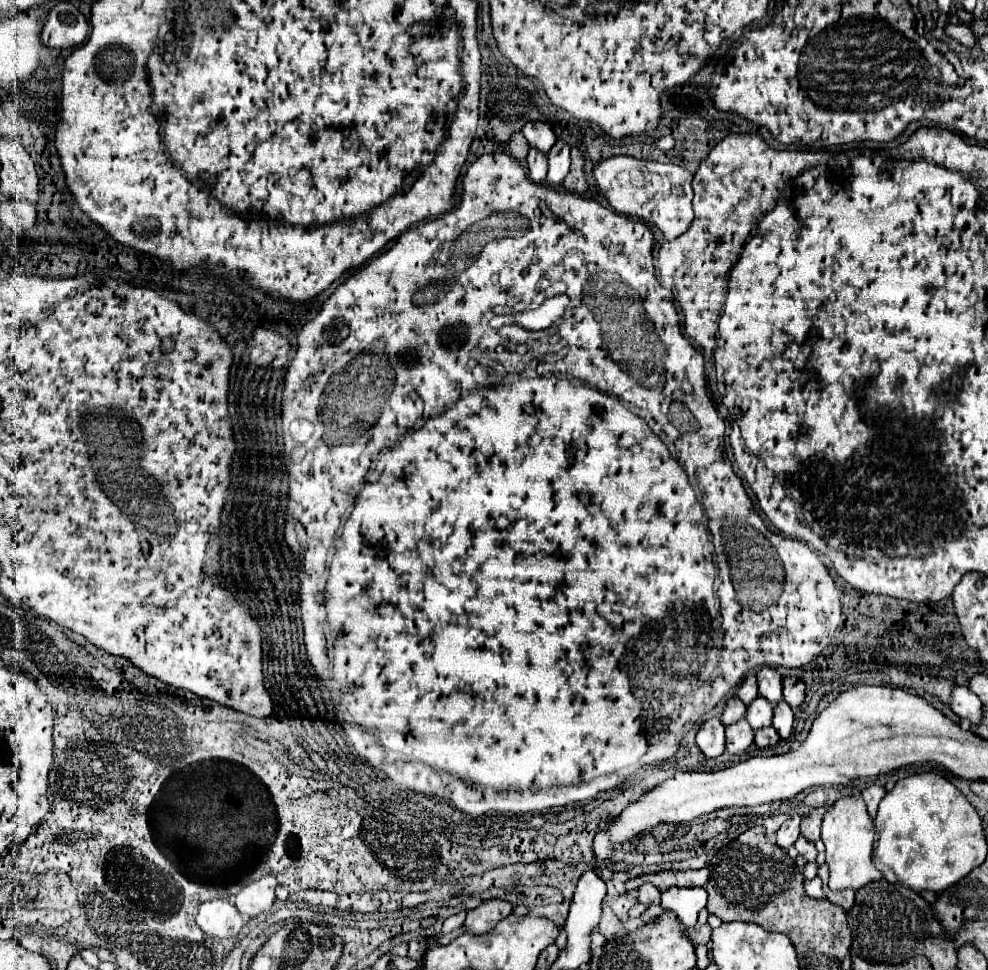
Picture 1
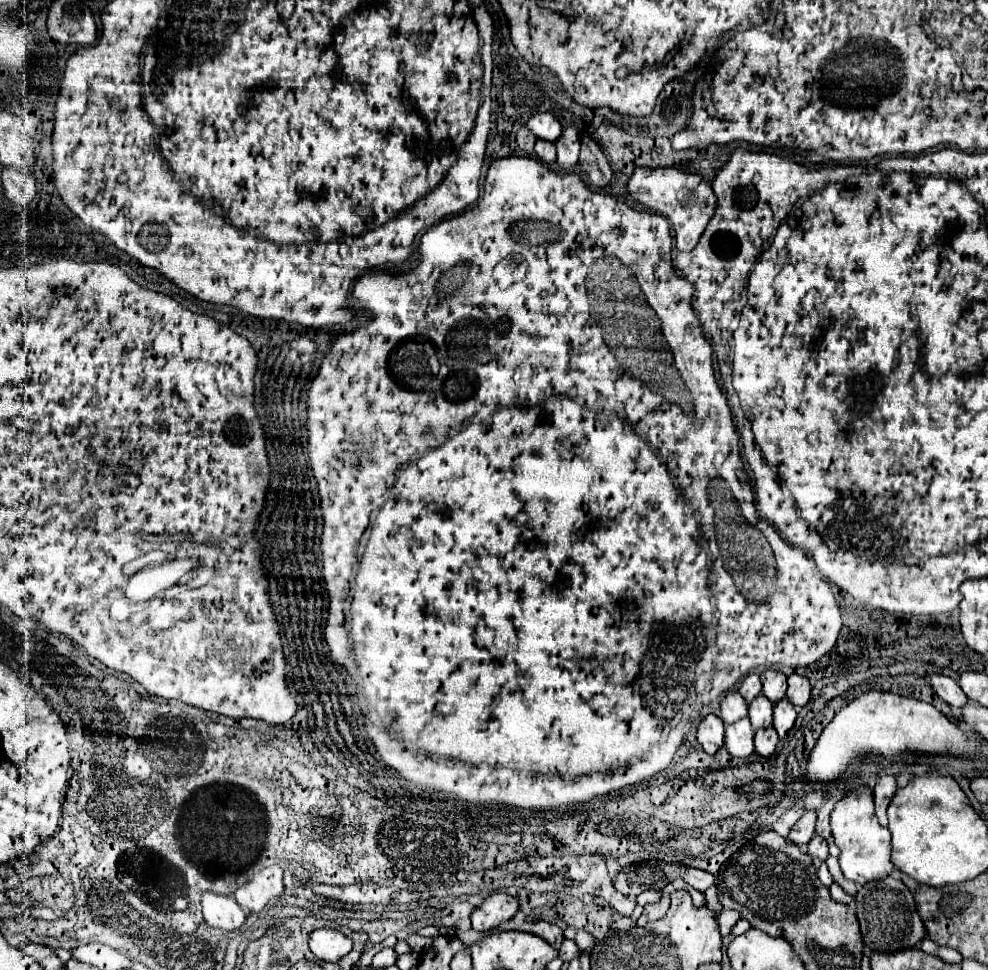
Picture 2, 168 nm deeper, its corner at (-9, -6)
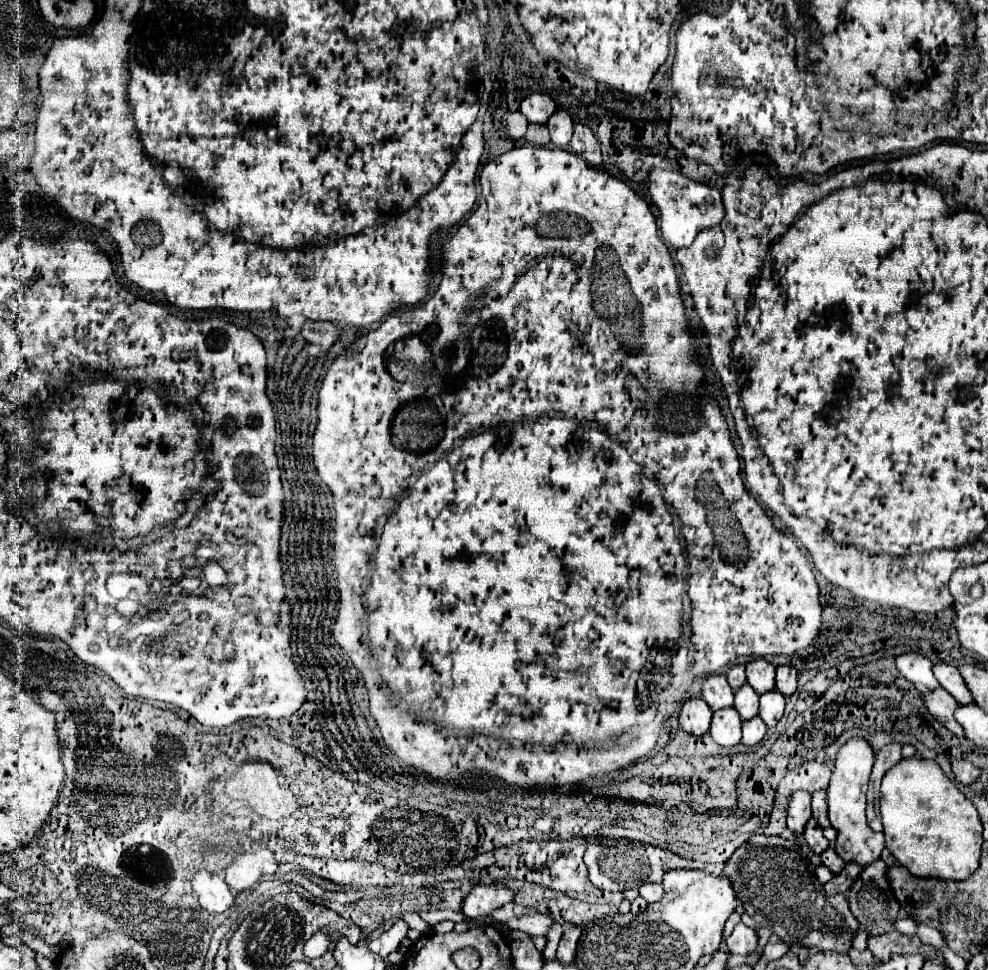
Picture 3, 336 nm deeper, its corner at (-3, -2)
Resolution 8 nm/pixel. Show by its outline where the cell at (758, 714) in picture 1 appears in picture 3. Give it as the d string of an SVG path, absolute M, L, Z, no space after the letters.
M743 685L735 693L735 709L739 711L743 721L757 717L759 715L759 695L749 685Z

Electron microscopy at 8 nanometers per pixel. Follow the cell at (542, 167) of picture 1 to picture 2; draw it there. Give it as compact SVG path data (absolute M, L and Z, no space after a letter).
M537 139L535 143L535 153L541 161L545 163L555 163L555 145L551 141L543 141L543 139Z

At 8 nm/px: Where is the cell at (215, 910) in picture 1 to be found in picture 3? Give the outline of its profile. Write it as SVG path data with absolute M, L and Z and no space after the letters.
M199 871L193 877L193 891L199 897L199 905L213 915L227 911L235 901L225 879L219 875L213 875L209 871Z

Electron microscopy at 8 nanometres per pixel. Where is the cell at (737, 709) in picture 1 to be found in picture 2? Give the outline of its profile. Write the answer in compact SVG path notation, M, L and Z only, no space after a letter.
M729 691L721 701L721 719L723 723L735 723L747 717L747 703L743 701L739 691Z

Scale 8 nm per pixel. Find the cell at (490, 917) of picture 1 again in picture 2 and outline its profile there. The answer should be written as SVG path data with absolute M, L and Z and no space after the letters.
M493 893L489 895L481 907L477 907L471 913L471 921L473 921L473 929L475 931L491 931L495 929L499 923L509 921L519 909L519 901L507 893Z

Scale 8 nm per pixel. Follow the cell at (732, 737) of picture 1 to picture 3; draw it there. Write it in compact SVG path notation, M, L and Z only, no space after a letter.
M733 707L721 709L713 713L709 735L721 747L735 747L741 743L741 725L743 721Z

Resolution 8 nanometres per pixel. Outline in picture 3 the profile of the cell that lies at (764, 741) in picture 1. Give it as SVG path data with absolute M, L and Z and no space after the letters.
M753 717L749 721L743 721L743 745L757 745L767 731L767 725L761 721L761 717Z

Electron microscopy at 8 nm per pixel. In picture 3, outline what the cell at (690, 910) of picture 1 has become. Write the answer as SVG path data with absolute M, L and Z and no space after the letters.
M645 883L645 885L639 889L641 897L645 897L647 903L657 903L657 901L661 901L663 892L662 885L656 883Z

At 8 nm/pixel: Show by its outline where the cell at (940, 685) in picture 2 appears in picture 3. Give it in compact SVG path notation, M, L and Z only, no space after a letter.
M905 653L905 655L895 657L895 663L901 675L907 681L911 681L921 693L929 693L941 687L939 681L933 677L933 663L927 657L919 653Z

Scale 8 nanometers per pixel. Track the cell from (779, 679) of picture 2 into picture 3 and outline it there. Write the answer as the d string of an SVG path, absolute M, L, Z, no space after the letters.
M755 659L747 663L747 683L759 693L775 689L775 667L765 659Z

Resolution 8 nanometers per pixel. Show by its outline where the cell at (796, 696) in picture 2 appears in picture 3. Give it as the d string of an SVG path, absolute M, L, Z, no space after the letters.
M777 667L777 691L781 691L785 697L791 697L797 691L797 671L793 667Z

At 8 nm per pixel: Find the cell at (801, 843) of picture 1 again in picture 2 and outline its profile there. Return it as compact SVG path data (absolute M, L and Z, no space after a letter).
M815 835L811 841L809 841L809 855L813 857L819 857L819 859L825 859L829 853L827 853L827 841L821 839L819 835Z

